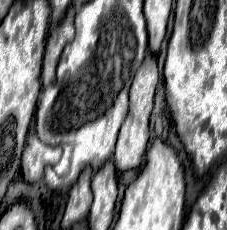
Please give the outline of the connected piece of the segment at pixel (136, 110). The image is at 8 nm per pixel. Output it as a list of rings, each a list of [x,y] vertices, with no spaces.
[[[149,52],[139,68],[139,72],[135,72],[133,84],[131,84],[131,92],[129,92],[129,114],[119,130],[119,138],[117,138],[117,146],[115,146],[115,166],[117,172],[125,172],[125,170],[133,170],[139,168],[143,162],[143,154],[147,148],[147,140],[149,140],[149,116],[153,110],[153,100],[155,100],[155,92],[157,92],[157,82],[159,82],[159,72],[157,72],[157,60],[155,56]]]

